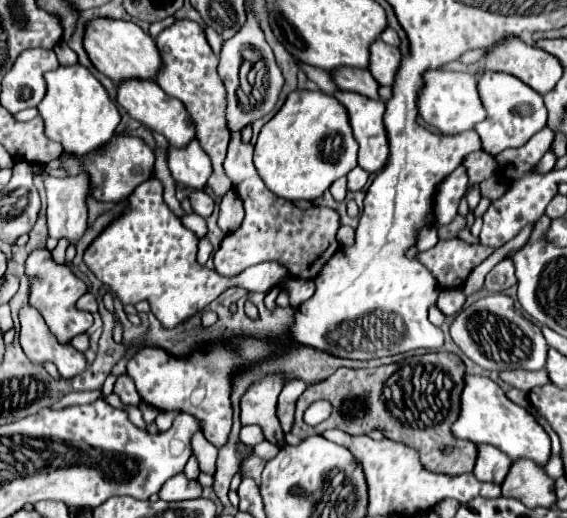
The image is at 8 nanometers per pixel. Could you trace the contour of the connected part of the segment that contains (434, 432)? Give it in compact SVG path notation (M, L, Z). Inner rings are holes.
M429 352L423 356L407 358L399 364L379 366L379 368L339 368L327 380L309 386L295 410L295 424L289 432L289 444L299 444L307 436L323 434L329 428L339 428L347 434L369 434L371 430L381 430L385 438L407 444L415 448L421 456L421 464L439 474L469 474L473 472L477 448L469 440L457 440L451 434L451 424L459 414L459 396L463 390L465 364L459 356L451 352ZM389 370L395 370L389 376ZM315 400L327 400L333 406L331 416L317 424L309 426L303 420L305 410Z

